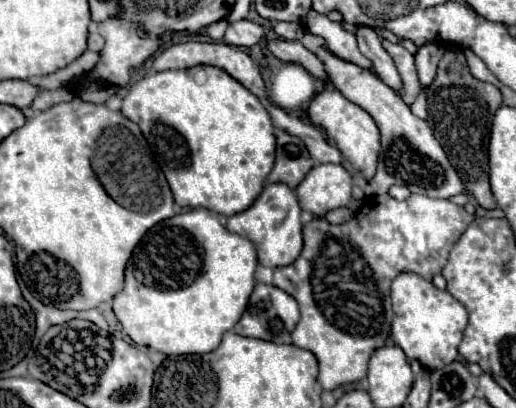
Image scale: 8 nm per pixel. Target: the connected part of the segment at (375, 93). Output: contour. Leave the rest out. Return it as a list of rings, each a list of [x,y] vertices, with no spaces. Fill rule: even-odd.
[[[279,21],[273,25],[273,29],[279,37],[283,37],[287,41],[299,41],[311,53],[315,53],[321,59],[321,63],[325,65],[329,83],[337,91],[341,91],[347,99],[351,99],[353,103],[363,107],[375,119],[375,123],[381,131],[381,153],[379,153],[377,173],[371,181],[367,181],[367,187],[365,187],[367,197],[383,195],[389,191],[391,185],[405,185],[405,187],[409,187],[411,193],[421,193],[427,197],[441,197],[441,199],[449,199],[451,195],[457,195],[463,191],[463,183],[461,183],[457,171],[447,161],[443,147],[433,137],[433,131],[429,129],[429,125],[423,119],[419,119],[411,113],[409,105],[403,103],[403,99],[399,97],[399,93],[395,89],[385,85],[369,69],[361,69],[359,65],[333,55],[327,49],[325,41],[321,37],[313,35],[305,25]]]

